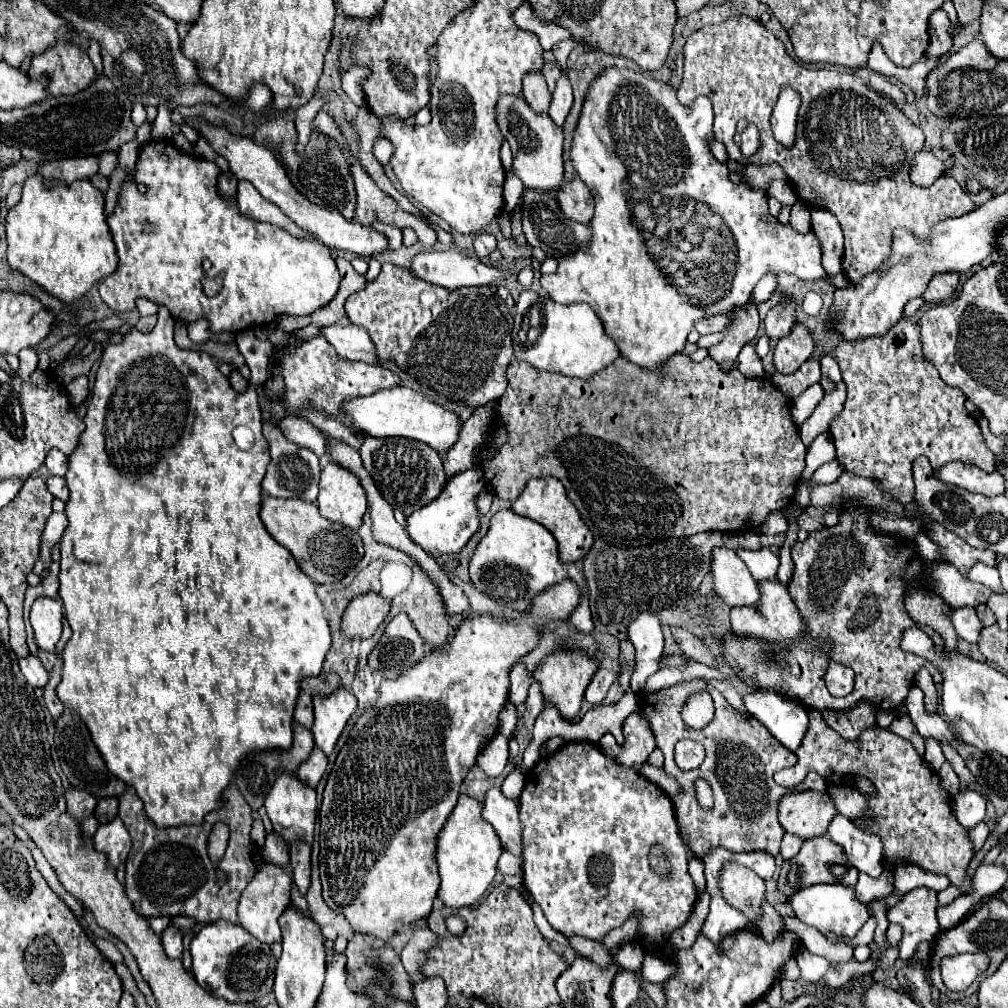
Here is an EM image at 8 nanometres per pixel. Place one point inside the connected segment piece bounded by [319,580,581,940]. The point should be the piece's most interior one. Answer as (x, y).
(394, 783)

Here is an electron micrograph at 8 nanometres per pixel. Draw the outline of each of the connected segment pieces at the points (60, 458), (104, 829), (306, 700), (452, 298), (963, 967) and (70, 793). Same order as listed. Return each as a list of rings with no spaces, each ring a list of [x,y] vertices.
[[[53,448],[47,454],[47,458],[45,458],[45,466],[49,468],[49,472],[53,476],[65,476],[65,472],[67,472],[67,456],[63,452],[59,452],[59,450]]]
[[[119,816],[107,824],[101,824],[93,840],[95,840],[95,848],[107,854],[111,866],[117,868],[127,860],[127,854],[131,850],[131,836]]]
[[[299,692],[297,704],[295,704],[295,712],[293,712],[293,720],[303,724],[305,728],[313,726],[313,704],[311,704],[311,696],[307,692]]]
[[[383,264],[381,274],[373,282],[367,282],[363,290],[347,298],[345,310],[349,322],[363,326],[369,332],[381,360],[395,360],[403,370],[417,376],[419,382],[439,390],[449,400],[461,400],[477,408],[501,398],[507,388],[505,370],[513,358],[513,316],[509,314],[505,302],[495,296],[495,290],[491,286],[445,290],[441,286],[433,286],[415,278],[407,268]]]
[[[957,954],[943,960],[941,974],[949,990],[967,990],[967,986],[989,968],[989,958],[985,954]]]
[[[69,788],[69,790],[65,792],[65,796],[67,796],[67,810],[69,810],[69,814],[71,814],[77,822],[83,822],[87,816],[93,814],[97,800],[91,798],[91,794],[87,794],[85,790]]]

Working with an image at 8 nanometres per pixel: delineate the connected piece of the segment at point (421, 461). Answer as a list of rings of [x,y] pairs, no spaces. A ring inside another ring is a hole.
[[[365,438],[359,454],[381,496],[393,508],[403,510],[405,516],[427,506],[443,490],[445,470],[441,456],[425,442],[411,438]]]

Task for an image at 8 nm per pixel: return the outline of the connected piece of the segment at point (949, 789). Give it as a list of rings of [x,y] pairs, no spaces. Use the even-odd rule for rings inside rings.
[[[945,762],[945,764],[941,766],[939,778],[941,778],[943,790],[945,790],[949,796],[955,796],[955,794],[959,792],[959,788],[961,788],[961,786],[959,786],[959,778],[957,778],[957,774],[955,774],[955,770],[951,768],[949,762]]]

